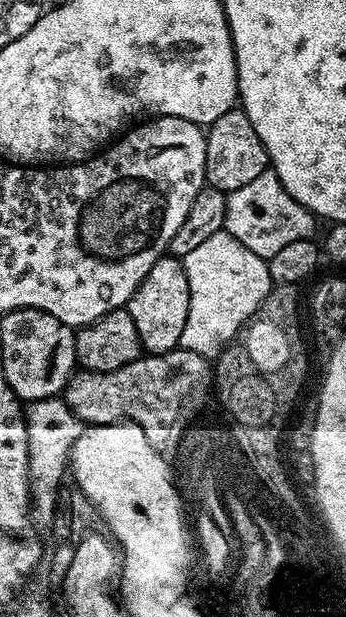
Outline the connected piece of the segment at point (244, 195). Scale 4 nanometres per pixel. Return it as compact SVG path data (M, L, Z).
M272 169L257 175L245 187L238 188L227 196L224 232L233 235L239 243L244 244L255 255L261 255L264 260L277 254L288 243L312 238L315 224L317 221L314 214L292 199L285 191L280 177Z

